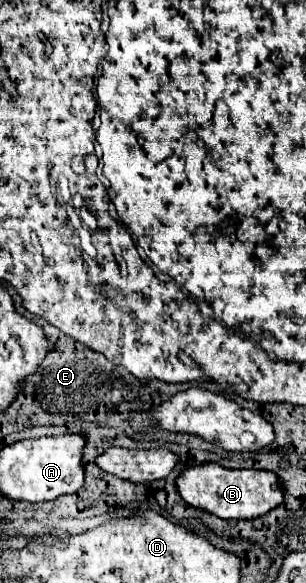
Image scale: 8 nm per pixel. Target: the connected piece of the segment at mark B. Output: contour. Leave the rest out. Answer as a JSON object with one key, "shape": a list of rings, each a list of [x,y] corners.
{"shape":[[[206,462],[186,468],[176,478],[176,488],[182,500],[194,508],[206,510],[224,520],[248,520],[266,514],[284,498],[284,490],[274,472],[268,470],[228,470],[220,464]]]}

